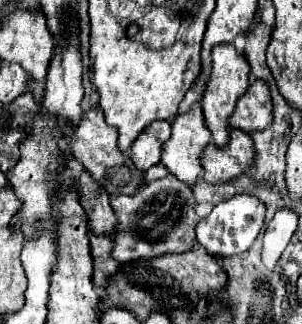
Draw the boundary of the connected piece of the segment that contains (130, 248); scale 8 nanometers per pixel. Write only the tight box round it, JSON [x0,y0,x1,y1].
[111,175,199,263]

